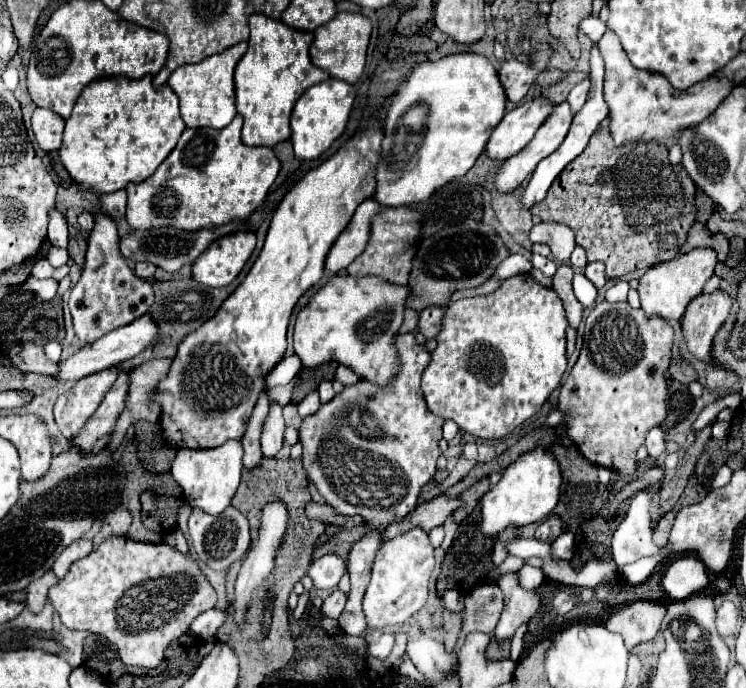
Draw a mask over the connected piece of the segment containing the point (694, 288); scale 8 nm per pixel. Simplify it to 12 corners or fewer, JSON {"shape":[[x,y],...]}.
{"shape":[[699,248],[639,278],[641,310],[681,320],[713,276],[717,254]]}

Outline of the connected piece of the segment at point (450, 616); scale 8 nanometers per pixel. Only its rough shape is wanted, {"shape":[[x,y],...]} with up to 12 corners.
{"shape":[[443,612],[443,644],[447,652],[455,648],[461,618]]}

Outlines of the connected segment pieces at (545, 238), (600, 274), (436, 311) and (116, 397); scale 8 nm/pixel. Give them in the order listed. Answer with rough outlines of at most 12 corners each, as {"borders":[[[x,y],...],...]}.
{"borders":[[[541,222],[531,228],[531,242],[547,244],[559,262],[575,248],[565,224]],[[589,262],[585,276],[597,289],[606,284],[605,264]],[[425,308],[419,332],[435,338],[441,330],[445,308]],[[121,372],[71,446],[99,452],[125,408],[129,372]]]}

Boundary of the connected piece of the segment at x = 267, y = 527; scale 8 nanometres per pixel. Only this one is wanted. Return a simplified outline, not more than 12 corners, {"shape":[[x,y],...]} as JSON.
{"shape":[[283,502],[263,508],[259,540],[235,582],[235,622],[273,570],[285,534]]}

